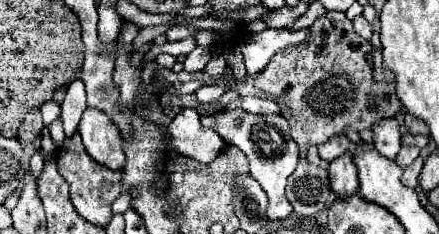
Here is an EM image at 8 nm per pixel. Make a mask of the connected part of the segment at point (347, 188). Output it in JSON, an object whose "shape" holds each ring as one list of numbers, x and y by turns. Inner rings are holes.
{"shape":[[353,152,341,154,335,158,335,162,329,164,329,180,331,180,331,190,339,196,351,196,359,190,359,178,355,174,355,162,351,162]]}

